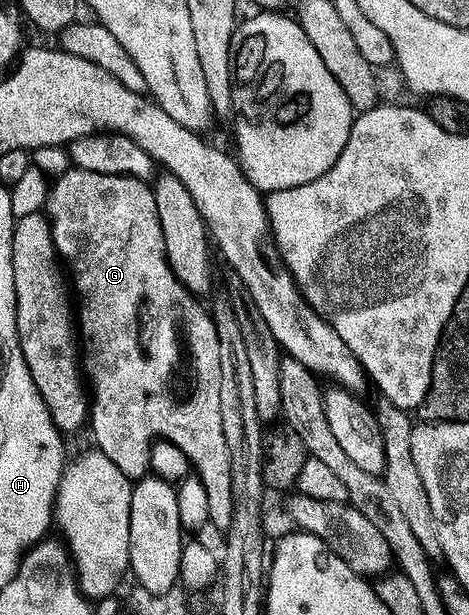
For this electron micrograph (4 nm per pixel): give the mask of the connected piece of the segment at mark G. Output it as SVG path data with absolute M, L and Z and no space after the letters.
M69 168L65 174L59 175L51 183L46 203L46 217L52 229L52 240L57 255L63 265L68 265L72 278L76 281L76 298L80 301L80 318L78 314L78 334L82 339L82 366L86 371L87 381L90 383L90 427L96 437L95 449L101 450L110 458L111 463L118 466L118 472L126 477L137 480L149 473L149 447L154 436L172 442L185 453L195 476L200 478L206 488L208 521L215 529L224 532L232 523L232 513L235 511L234 492L231 490L231 458L227 450L226 438L222 432L221 409L218 404L219 392L219 354L218 336L215 334L215 324L209 311L195 306L183 286L176 281L172 270L168 267L162 228L158 224L158 212L154 204L151 187L143 181L130 178L127 174L103 174Z

